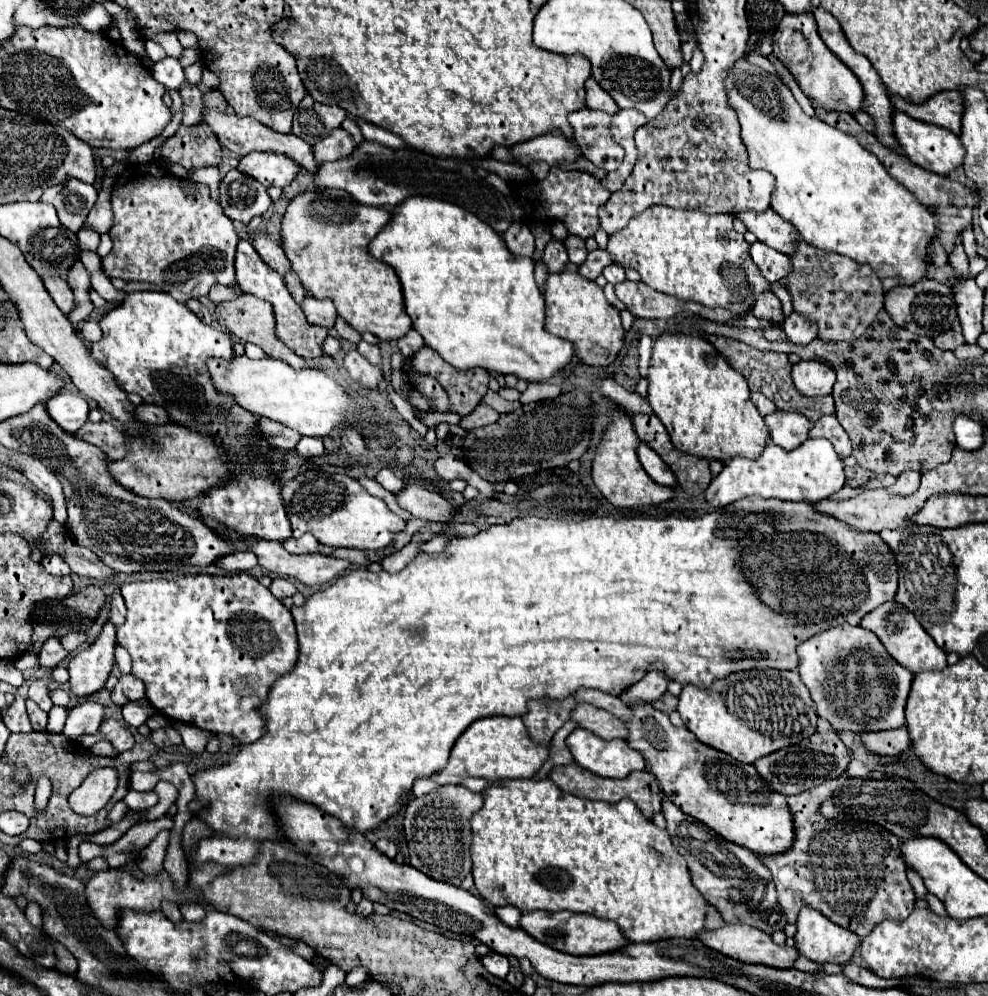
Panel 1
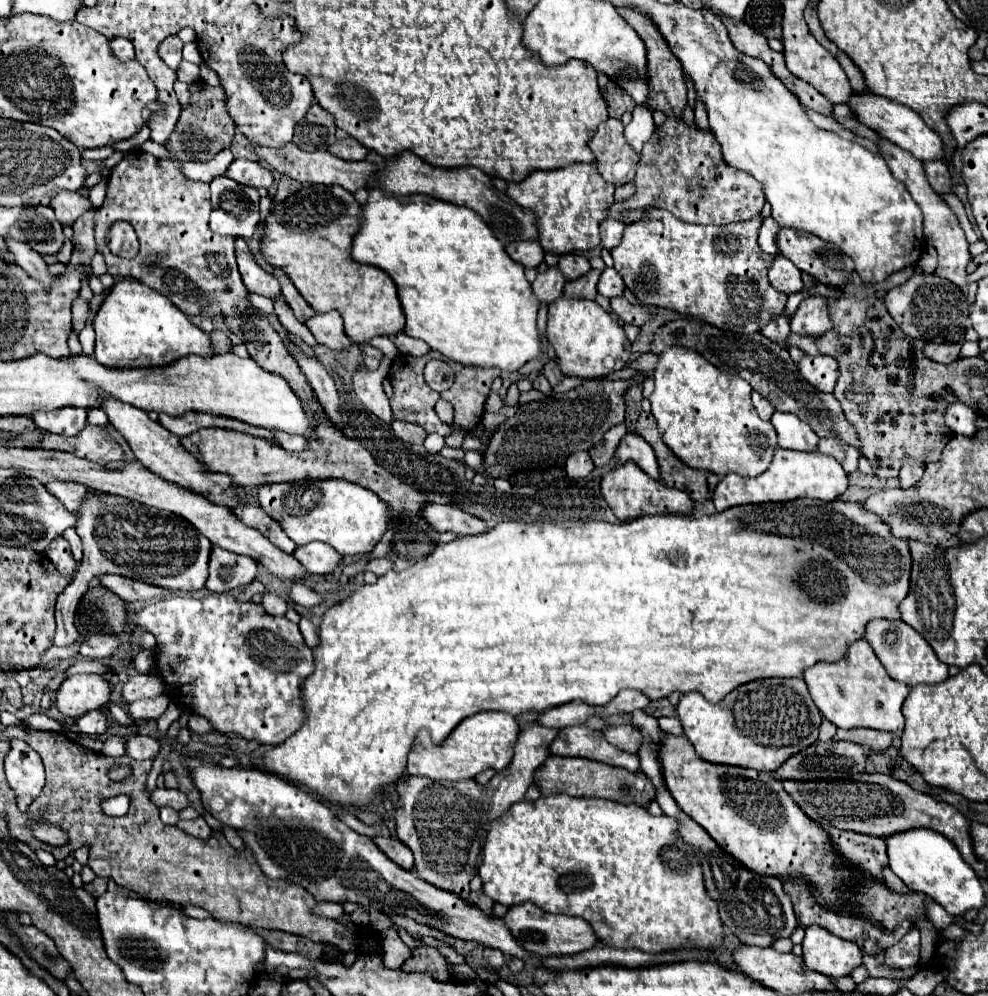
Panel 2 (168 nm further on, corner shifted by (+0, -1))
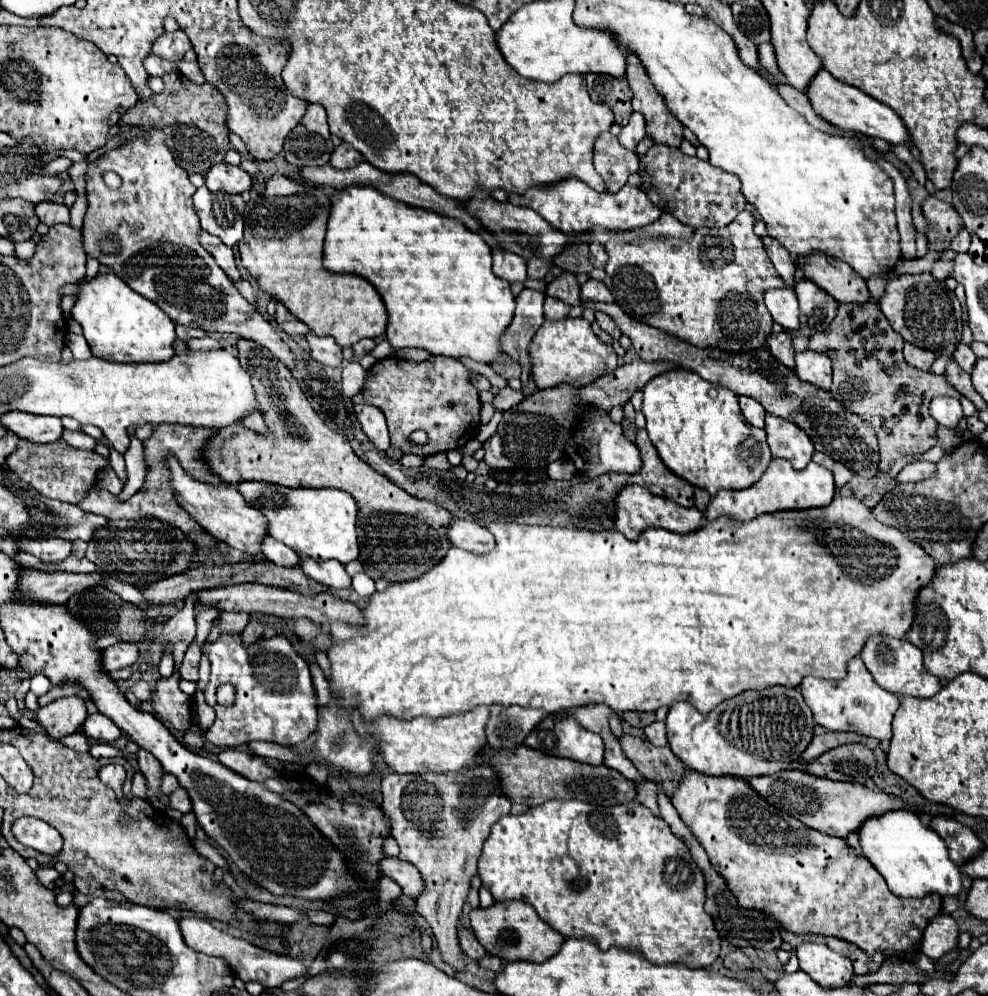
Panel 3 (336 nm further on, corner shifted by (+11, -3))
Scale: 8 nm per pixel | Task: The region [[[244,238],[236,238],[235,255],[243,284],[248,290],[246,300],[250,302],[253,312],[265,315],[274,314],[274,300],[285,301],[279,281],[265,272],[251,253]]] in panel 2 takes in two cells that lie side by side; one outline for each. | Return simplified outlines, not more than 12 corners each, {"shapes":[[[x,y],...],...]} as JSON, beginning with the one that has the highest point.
{"shapes":[[[244,238],[236,262],[248,293],[285,301],[279,281],[255,262]],[[248,293],[253,312],[274,314],[274,301]]]}

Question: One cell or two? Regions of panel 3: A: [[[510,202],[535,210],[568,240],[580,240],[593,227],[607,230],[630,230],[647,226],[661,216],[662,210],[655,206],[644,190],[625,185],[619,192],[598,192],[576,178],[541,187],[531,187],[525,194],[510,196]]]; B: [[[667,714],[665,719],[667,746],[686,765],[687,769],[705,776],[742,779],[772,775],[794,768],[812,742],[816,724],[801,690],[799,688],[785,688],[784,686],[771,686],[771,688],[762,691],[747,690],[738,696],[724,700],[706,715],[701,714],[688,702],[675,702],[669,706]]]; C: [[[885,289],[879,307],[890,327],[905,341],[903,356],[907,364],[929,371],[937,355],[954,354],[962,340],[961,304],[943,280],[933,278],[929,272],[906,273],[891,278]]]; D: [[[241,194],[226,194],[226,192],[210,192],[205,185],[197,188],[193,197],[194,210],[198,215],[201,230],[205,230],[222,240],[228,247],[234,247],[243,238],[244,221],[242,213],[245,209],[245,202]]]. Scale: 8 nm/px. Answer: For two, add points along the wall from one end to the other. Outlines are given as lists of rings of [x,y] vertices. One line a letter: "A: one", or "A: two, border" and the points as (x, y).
A: one
B: one
C: two, border (905, 342), (908, 341), (937, 354)
D: one

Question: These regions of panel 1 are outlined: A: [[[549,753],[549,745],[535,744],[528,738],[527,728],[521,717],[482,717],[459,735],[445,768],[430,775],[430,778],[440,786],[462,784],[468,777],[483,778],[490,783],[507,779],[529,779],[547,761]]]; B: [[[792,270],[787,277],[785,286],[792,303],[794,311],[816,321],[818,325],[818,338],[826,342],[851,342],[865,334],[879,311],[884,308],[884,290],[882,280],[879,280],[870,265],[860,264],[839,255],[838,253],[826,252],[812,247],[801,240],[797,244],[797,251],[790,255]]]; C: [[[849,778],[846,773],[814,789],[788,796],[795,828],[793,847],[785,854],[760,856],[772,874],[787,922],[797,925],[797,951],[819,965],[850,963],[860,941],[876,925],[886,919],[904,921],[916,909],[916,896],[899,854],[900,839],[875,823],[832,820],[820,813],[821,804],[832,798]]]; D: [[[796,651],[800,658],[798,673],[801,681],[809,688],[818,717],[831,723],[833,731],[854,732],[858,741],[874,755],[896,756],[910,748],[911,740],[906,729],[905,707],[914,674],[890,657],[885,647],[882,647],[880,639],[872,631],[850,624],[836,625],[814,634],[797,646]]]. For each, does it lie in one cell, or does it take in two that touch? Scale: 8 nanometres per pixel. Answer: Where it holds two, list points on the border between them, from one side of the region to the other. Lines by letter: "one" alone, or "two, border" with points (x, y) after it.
A: one
B: one
C: two, border (796, 924), (798, 913), (807, 905), (818, 910), (837, 925), (852, 931), (861, 940)
D: two, border (905, 726), (866, 731), (858, 737)

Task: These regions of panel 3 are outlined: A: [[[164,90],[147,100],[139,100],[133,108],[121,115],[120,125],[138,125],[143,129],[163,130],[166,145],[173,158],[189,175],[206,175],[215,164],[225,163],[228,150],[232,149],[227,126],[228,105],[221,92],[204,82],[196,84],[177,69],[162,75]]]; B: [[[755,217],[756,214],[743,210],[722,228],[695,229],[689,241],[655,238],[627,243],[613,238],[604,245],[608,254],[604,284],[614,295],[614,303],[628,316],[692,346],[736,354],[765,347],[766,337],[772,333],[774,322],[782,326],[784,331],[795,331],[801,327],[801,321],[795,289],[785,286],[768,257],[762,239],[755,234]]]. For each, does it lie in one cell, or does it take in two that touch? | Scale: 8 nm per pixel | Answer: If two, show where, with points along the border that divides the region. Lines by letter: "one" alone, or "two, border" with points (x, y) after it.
A: one
B: two, border (784, 285), (770, 288), (763, 296), (765, 308), (771, 315), (773, 322)

